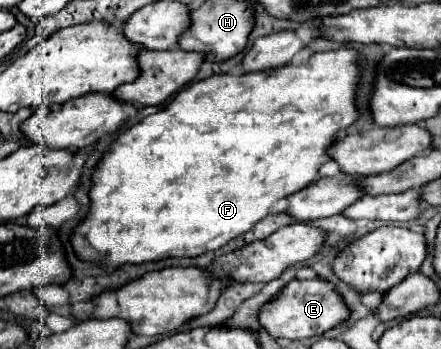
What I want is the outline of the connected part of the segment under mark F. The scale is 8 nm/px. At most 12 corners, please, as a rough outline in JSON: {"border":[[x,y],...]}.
{"border":[[356,49],[212,75],[120,133],[78,257],[216,251],[330,161]]}

